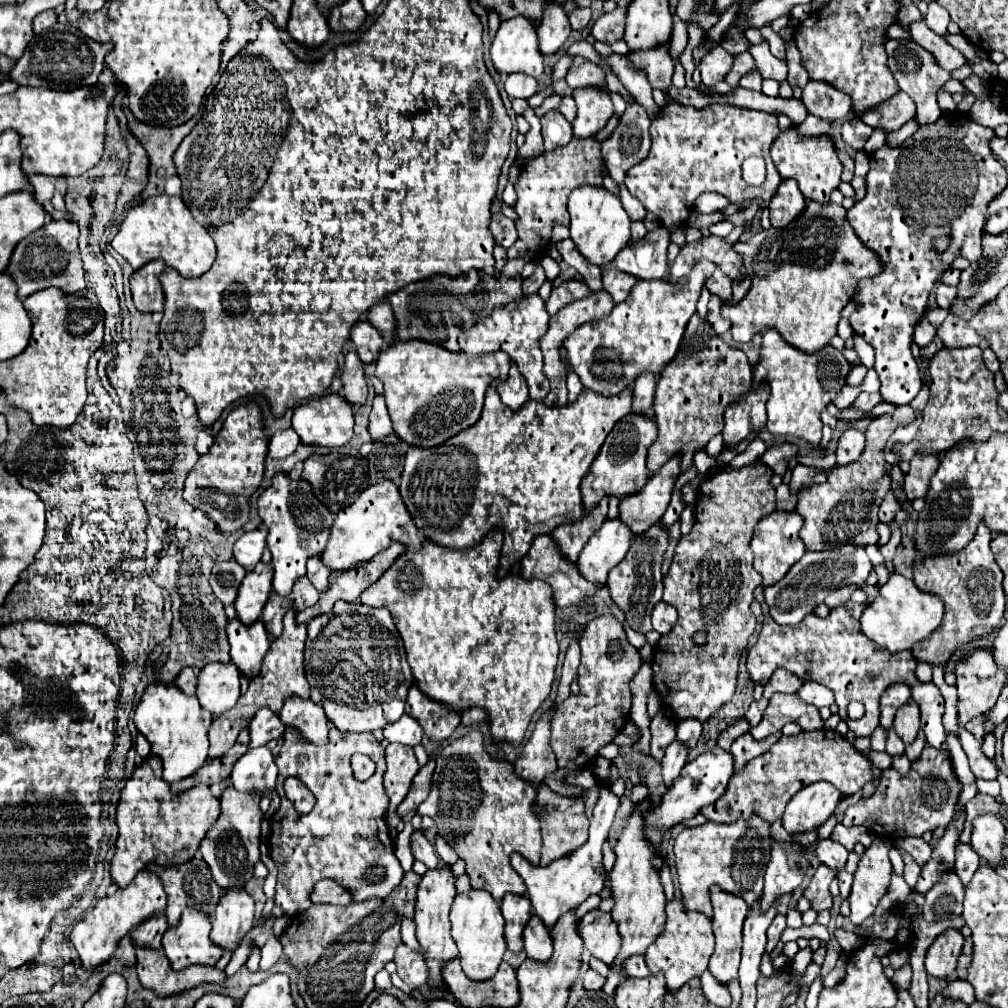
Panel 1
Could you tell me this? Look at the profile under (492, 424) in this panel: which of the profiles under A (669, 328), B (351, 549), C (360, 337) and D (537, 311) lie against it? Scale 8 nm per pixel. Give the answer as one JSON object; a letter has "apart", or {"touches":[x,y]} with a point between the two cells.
{"A":{"touches":[607,394]},"B":{"touches":[408,511]},"C":"apart","D":{"touches":[535,400]}}

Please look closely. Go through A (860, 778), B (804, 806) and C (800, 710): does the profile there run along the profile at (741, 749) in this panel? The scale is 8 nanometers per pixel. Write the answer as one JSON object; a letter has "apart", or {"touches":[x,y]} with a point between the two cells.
{"A":{"touches":[760,754]},"B":"apart","C":{"touches":[762,738]}}

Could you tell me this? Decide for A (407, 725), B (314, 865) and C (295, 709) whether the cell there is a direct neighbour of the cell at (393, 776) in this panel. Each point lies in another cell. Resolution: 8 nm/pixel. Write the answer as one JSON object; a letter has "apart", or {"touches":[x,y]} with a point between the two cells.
{"A":{"touches":[401,744]},"B":{"touches":[385,791]},"C":"apart"}

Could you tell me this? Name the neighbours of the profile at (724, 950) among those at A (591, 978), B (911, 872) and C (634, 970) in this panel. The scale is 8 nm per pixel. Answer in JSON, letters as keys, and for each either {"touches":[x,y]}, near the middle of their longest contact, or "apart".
{"A":"apart","B":"apart","C":"apart"}

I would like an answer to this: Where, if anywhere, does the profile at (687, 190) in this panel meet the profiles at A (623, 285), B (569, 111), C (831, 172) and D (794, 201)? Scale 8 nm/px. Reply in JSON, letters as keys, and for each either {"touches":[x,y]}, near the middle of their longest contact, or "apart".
{"A":"apart","B":"apart","C":{"touches":[771,157]},"D":{"touches":[775,191]}}

